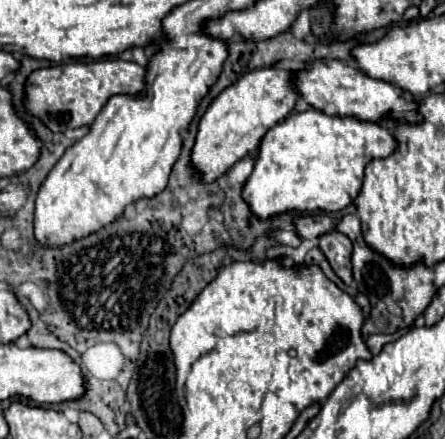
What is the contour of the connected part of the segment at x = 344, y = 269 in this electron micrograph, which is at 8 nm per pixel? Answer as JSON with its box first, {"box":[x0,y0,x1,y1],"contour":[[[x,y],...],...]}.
{"box":[318,232,352,284],"contour":[[[330,232],[318,242],[320,250],[326,254],[332,270],[344,284],[352,282],[352,242],[342,232]]]}

